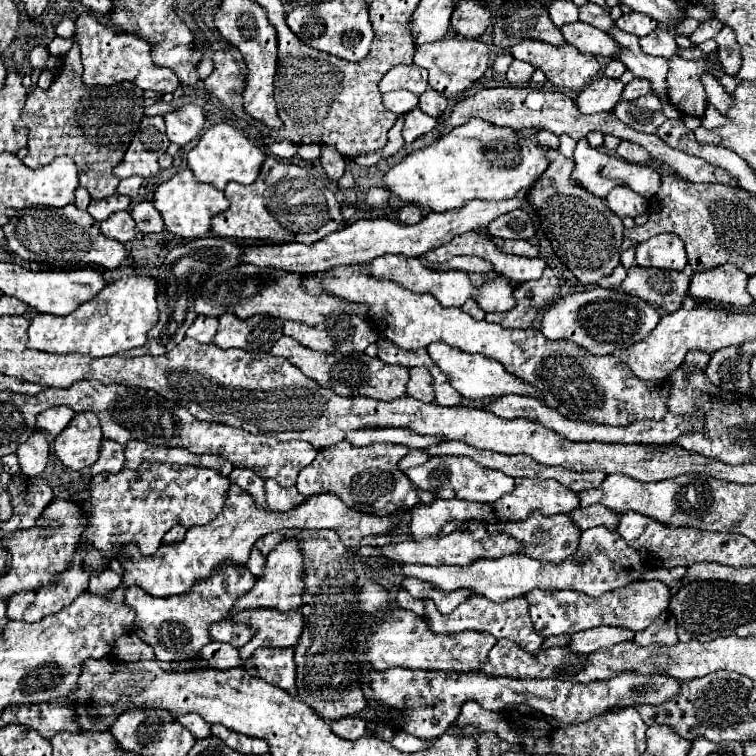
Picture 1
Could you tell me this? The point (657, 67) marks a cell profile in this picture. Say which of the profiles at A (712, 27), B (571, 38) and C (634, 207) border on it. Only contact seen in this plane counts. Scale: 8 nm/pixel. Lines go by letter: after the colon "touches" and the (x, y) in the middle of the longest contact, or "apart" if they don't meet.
A: apart
B: touches (615, 42)
C: apart

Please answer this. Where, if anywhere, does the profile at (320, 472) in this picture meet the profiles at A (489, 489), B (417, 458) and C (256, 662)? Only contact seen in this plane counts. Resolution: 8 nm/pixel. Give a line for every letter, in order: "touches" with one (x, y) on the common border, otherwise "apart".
A: touches (408, 478)
B: touches (400, 460)
C: apart

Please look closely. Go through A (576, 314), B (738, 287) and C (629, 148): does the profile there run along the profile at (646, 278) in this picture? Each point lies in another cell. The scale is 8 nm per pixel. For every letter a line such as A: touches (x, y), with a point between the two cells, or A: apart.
A: touches (641, 298)
B: touches (689, 284)
C: apart

